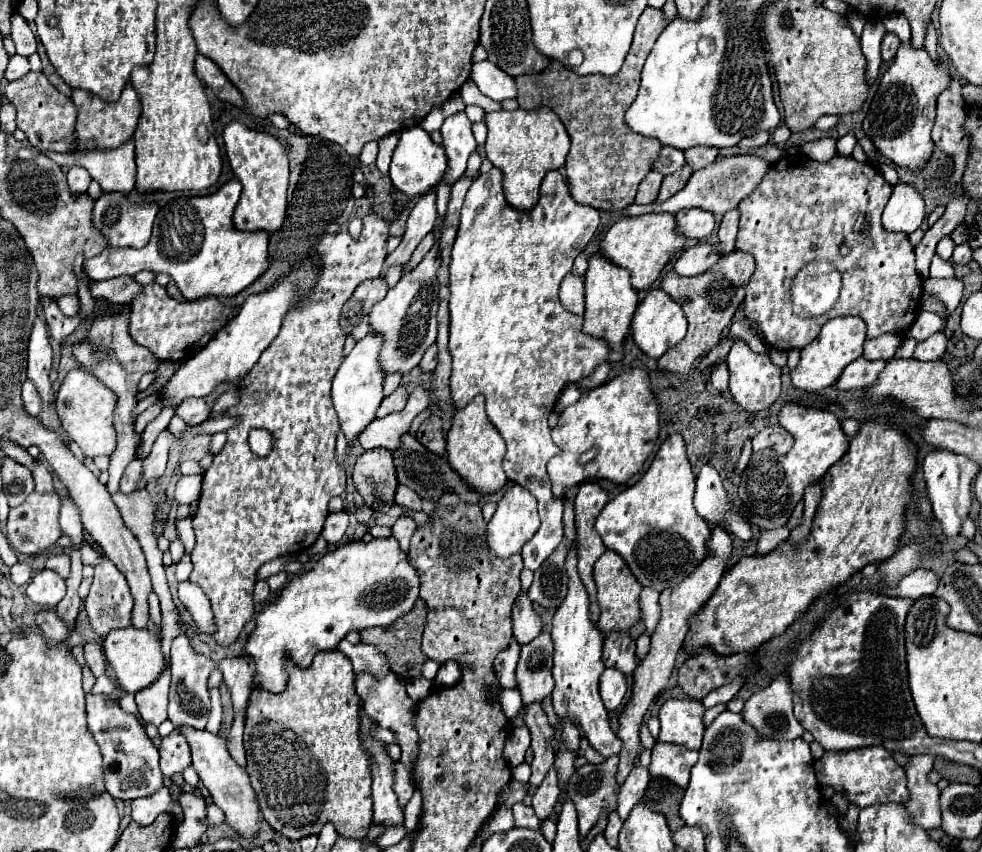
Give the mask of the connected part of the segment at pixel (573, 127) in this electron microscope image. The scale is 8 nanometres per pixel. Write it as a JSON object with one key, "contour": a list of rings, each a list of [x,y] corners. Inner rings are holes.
{"contour":[[[646,7],[636,25],[634,41],[624,59],[624,65],[614,77],[580,77],[566,69],[560,61],[552,61],[536,75],[516,77],[516,99],[520,107],[536,109],[540,105],[548,105],[566,125],[566,131],[572,139],[572,147],[566,159],[566,177],[570,193],[578,203],[608,211],[624,209],[626,205],[634,203],[638,183],[646,177],[646,173],[652,169],[652,163],[658,159],[662,149],[660,141],[634,133],[626,125],[624,113],[638,93],[642,65],[668,23],[670,21],[662,9]]]}

